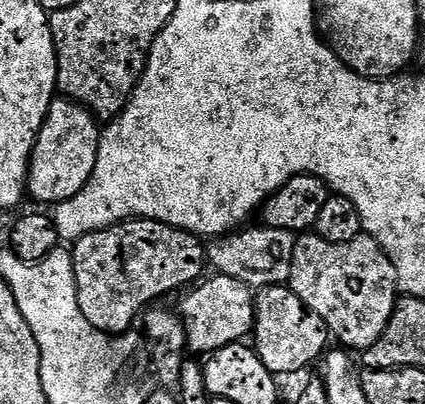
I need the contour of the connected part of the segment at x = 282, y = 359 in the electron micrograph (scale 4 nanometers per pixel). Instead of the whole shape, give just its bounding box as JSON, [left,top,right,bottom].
[251,286,331,377]

